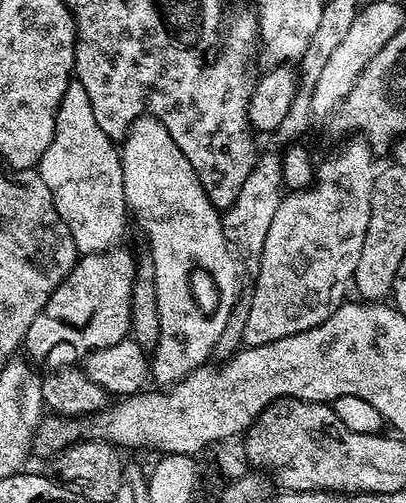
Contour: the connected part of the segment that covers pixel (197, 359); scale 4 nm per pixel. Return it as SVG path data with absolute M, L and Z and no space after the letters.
M148 116L136 118L120 143L119 153L125 204L145 229L149 237L147 246L155 262L161 336L151 356L151 378L158 387L168 388L184 382L194 370L202 369L209 357L214 357L219 336L223 336L223 328L227 328L227 316L231 316L231 308L235 308L235 300L241 295L241 278L223 236L222 215L211 204L195 168L191 168L187 156L179 152L179 144L171 140L171 132L167 132L163 123Z

